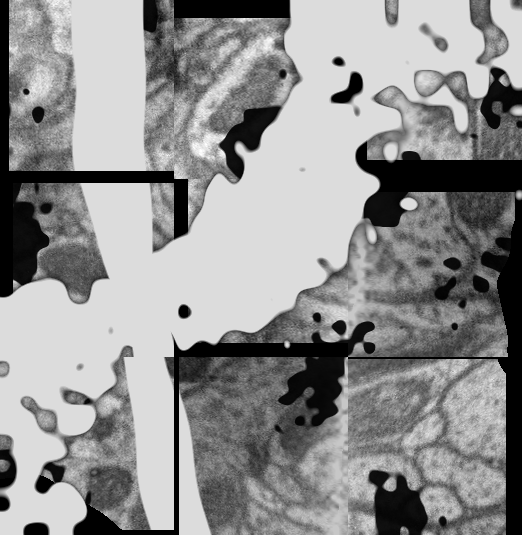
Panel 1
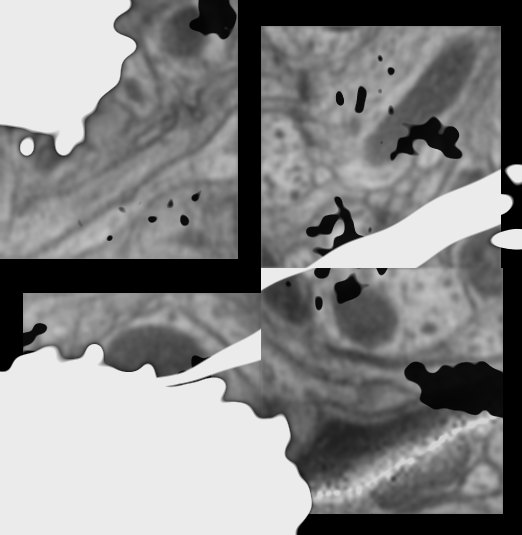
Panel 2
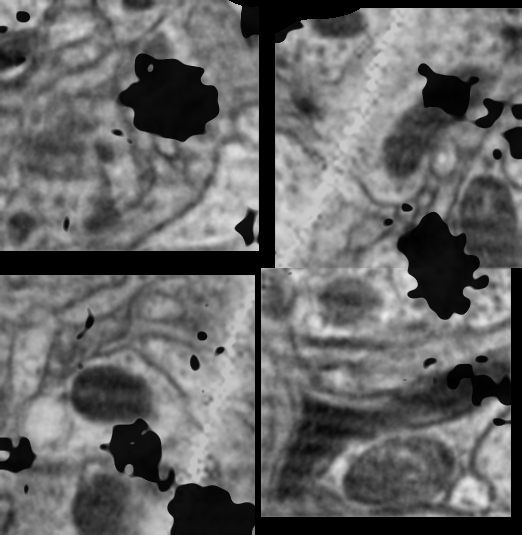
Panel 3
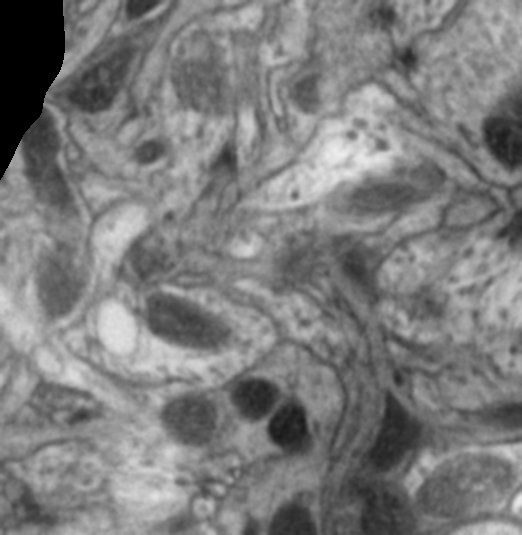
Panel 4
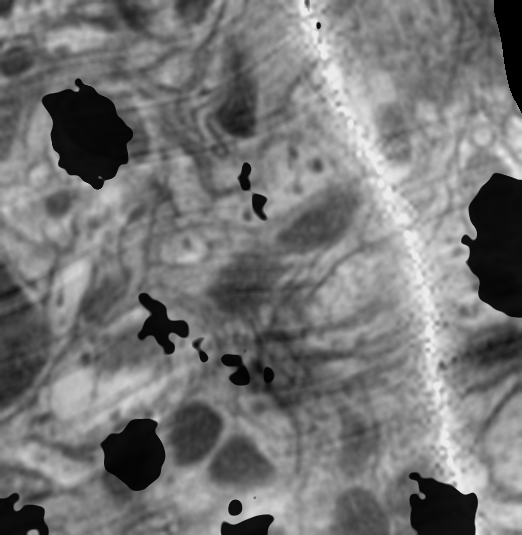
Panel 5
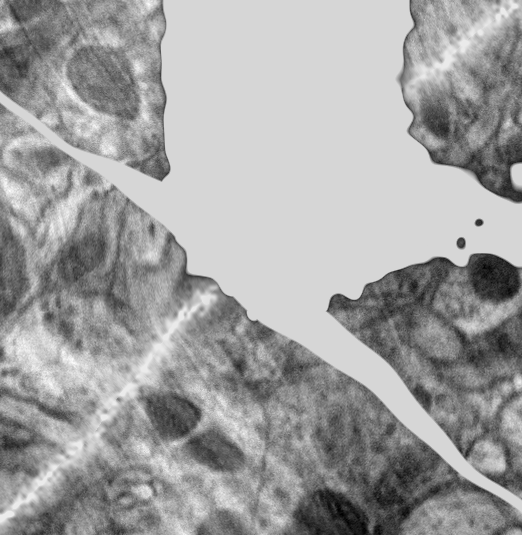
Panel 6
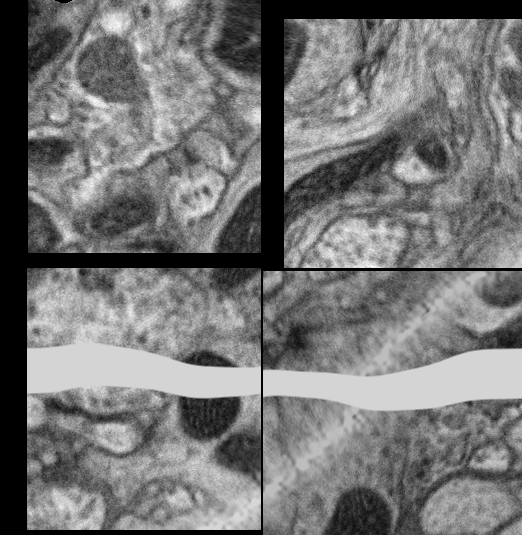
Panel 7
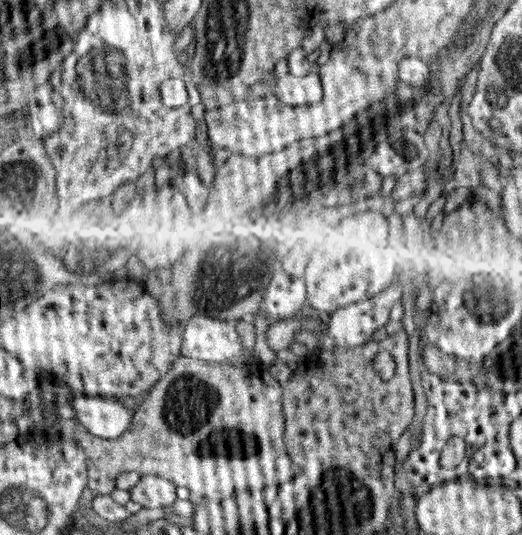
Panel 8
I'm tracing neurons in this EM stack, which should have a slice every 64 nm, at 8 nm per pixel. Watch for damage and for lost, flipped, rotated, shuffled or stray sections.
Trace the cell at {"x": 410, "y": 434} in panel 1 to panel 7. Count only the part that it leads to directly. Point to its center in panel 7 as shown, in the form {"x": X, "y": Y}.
{"x": 495, "y": 458}

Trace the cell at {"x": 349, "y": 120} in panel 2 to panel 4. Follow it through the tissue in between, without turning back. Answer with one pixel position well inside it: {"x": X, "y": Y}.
{"x": 506, "y": 60}

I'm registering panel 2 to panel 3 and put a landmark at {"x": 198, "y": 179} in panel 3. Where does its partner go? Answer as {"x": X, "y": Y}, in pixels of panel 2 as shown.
{"x": 210, "y": 127}

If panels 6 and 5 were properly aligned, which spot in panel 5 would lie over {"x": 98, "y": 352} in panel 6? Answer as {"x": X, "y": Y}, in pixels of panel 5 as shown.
{"x": 137, "y": 360}

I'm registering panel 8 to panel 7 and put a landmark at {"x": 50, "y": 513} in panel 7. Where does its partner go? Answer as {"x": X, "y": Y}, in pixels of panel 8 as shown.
{"x": 22, "y": 479}

